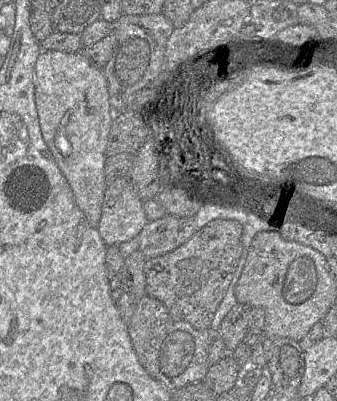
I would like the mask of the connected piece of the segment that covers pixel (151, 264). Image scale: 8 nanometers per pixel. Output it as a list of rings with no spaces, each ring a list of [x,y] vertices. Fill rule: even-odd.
[[[216,219],[175,250],[146,259],[146,294],[163,303],[174,319],[188,322],[199,331],[207,331],[238,266],[242,232],[243,226],[238,221]]]

